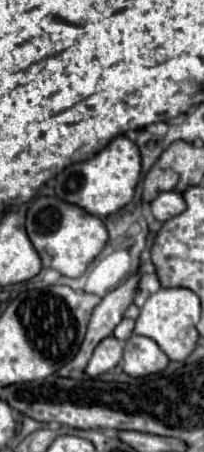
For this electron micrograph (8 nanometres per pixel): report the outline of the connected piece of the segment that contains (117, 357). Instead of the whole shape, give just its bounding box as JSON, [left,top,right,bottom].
[86,336,124,378]

